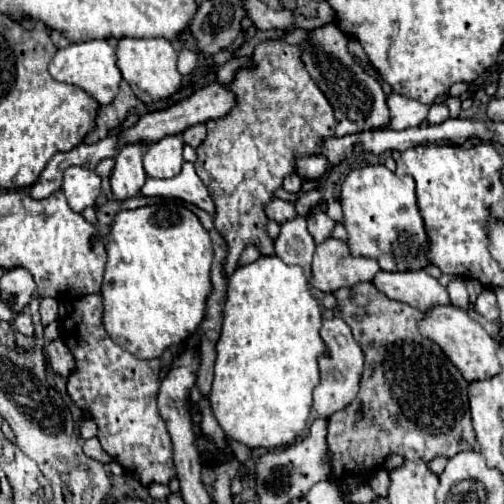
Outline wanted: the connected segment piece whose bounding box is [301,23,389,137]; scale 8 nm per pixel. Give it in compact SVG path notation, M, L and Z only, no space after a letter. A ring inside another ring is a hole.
M325 23L307 31L307 41L301 43L301 59L321 93L325 93L337 119L335 135L343 137L355 131L367 131L377 127L389 127L389 107L379 81L369 75L347 49L347 35L335 25Z

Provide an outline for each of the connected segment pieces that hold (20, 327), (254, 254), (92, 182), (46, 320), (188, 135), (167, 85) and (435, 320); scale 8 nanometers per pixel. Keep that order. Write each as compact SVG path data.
M17 313L17 317L15 317L13 325L15 325L15 329L17 329L19 333L23 333L23 335L27 335L27 337L33 337L33 333L35 333L31 317L29 317L29 315L25 315L25 313Z
M248 245L243 250L240 259L238 261L239 266L244 266L256 261L260 257L258 249L254 245Z
M69 167L65 169L61 191L67 197L67 203L73 211L81 213L85 207L93 207L101 189L101 179L89 169Z
M41 299L41 321L43 325L49 325L57 319L57 301L55 299Z
M193 125L193 127L185 129L181 137L183 137L183 141L185 141L187 145L191 145L193 149L197 149L197 147L205 141L205 135L207 135L205 125Z
M123 37L117 41L117 67L123 79L131 85L137 99L143 103L153 103L159 99L167 99L181 89L183 77L177 71L177 51L167 39L129 39Z
M455 305L435 307L429 313L425 313L425 319L419 321L419 331L423 337L435 341L443 349L443 353L453 361L453 365L469 383L495 377L501 371L501 365L497 361L497 347L491 335L483 329L483 325L475 323L467 315L467 311L457 309Z

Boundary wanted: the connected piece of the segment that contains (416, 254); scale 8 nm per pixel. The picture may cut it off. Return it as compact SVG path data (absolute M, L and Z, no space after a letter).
M385 165L351 171L341 187L341 207L353 257L373 257L383 271L423 271L429 265L429 235L419 213L413 177L397 177Z

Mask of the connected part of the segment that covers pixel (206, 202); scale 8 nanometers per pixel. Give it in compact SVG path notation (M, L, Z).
M185 163L181 173L173 179L153 179L149 177L141 187L141 195L145 197L167 197L167 199L181 199L187 203L197 205L199 209L213 215L215 207L207 187L195 173L193 163Z

